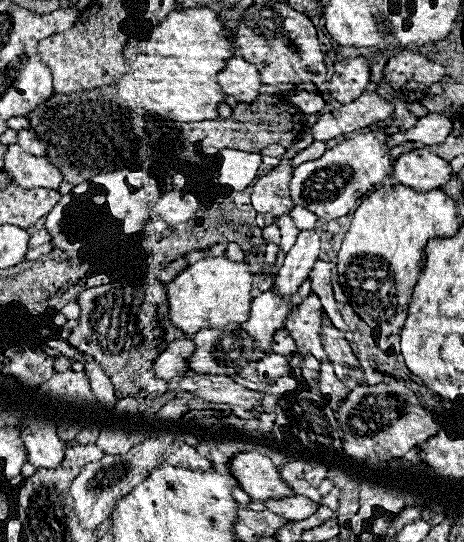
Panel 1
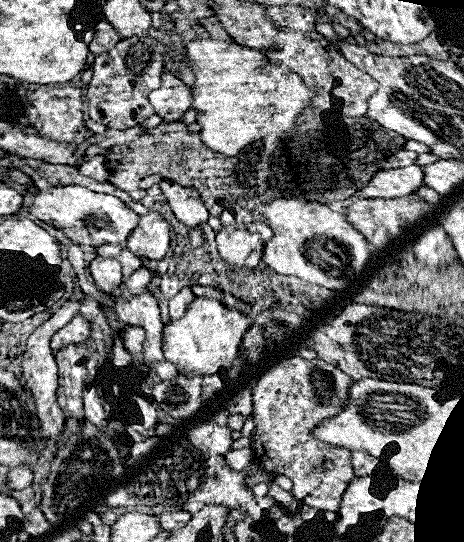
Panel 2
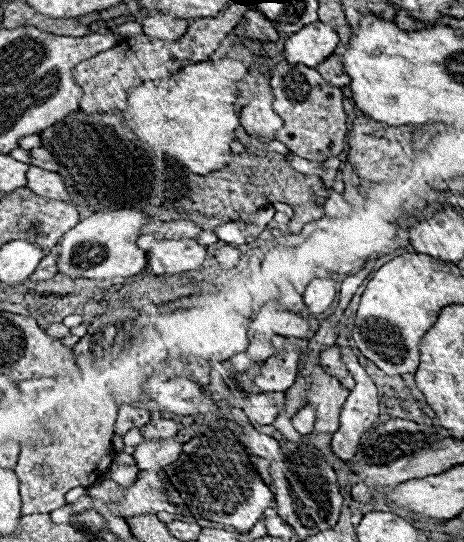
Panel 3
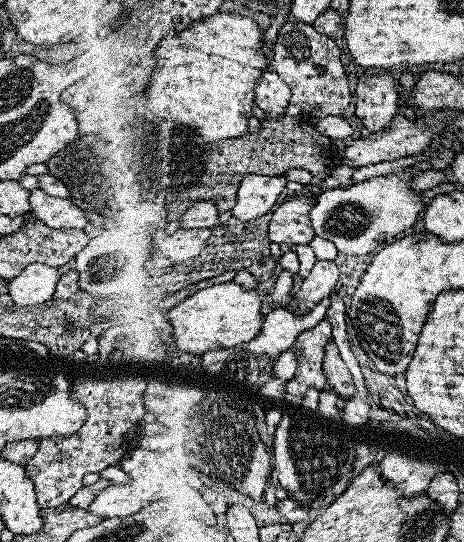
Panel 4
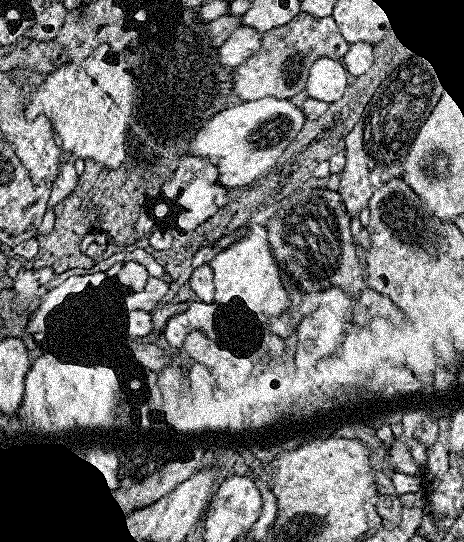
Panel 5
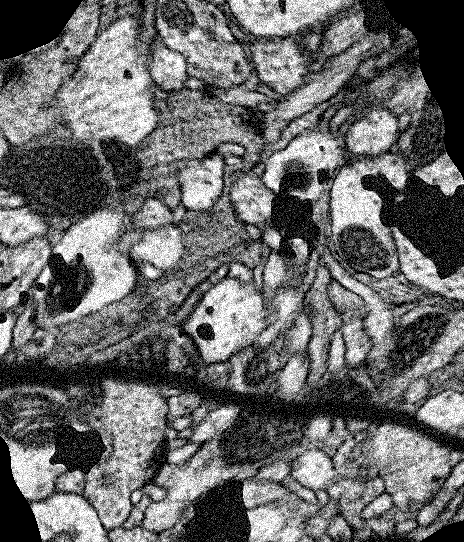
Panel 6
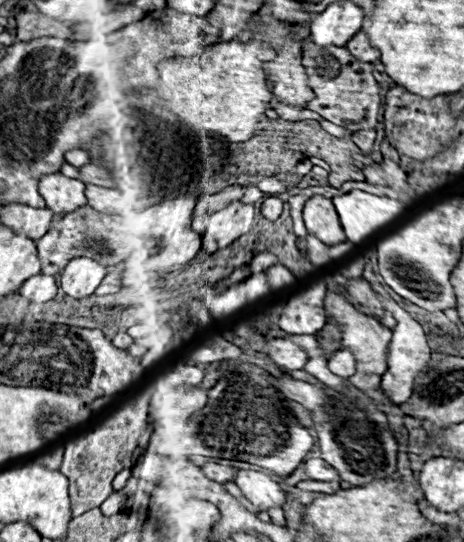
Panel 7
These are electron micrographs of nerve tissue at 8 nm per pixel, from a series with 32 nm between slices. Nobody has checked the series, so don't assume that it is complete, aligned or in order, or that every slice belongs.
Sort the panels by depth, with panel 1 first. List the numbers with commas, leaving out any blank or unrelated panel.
1, 4, 6, 2, 3, 7, 5

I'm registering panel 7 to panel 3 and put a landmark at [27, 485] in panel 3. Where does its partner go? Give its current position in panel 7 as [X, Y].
[75, 484]

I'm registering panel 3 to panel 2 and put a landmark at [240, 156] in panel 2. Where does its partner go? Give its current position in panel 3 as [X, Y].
[187, 172]

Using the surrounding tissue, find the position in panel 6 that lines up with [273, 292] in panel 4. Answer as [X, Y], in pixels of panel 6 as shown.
[269, 275]

